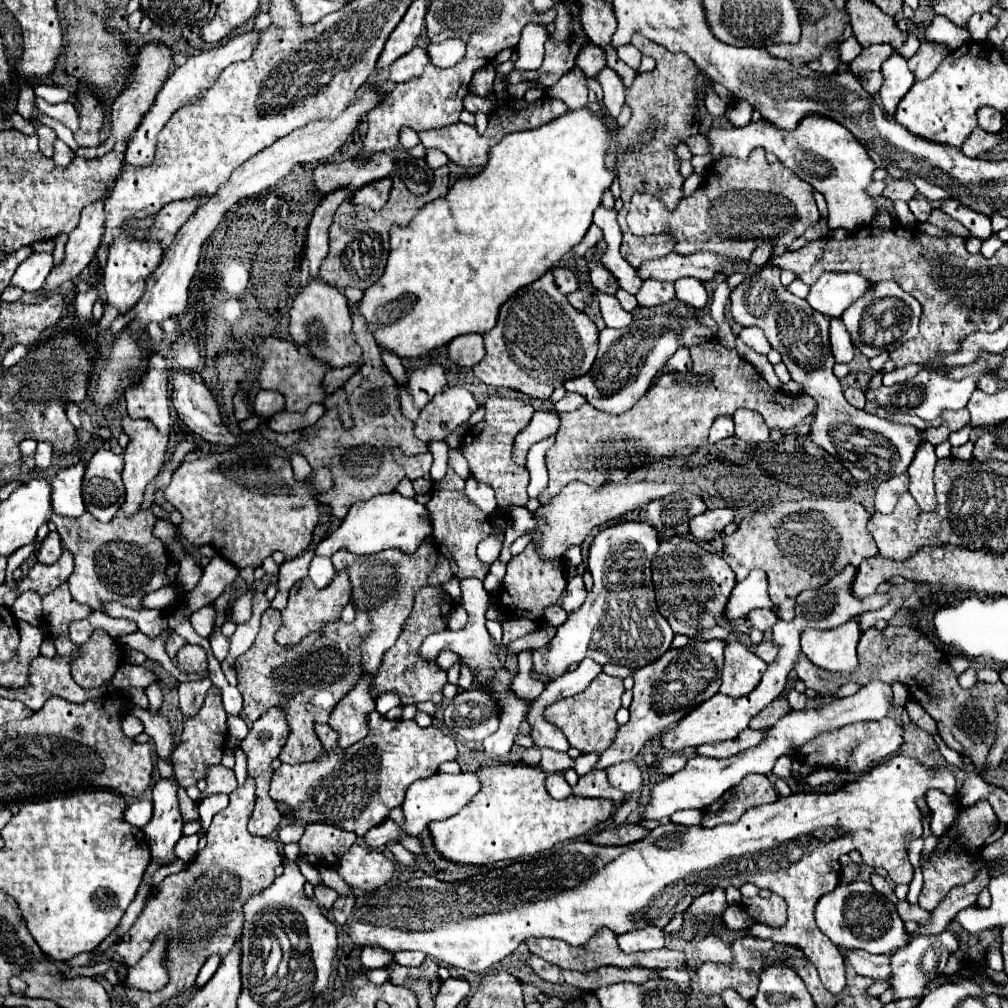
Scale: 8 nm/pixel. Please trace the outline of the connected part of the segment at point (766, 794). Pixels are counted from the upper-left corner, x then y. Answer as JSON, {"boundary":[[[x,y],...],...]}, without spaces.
{"boundary":[[[751,775],[741,785],[727,791],[719,801],[703,811],[703,827],[715,827],[721,823],[735,823],[747,809],[763,805],[765,801],[777,801],[777,793],[765,775]]]}

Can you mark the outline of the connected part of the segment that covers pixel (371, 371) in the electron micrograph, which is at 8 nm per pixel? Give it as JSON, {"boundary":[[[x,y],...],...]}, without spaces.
{"boundary":[[[351,315],[351,317],[353,317],[355,339],[363,349],[363,367],[345,383],[355,427],[349,431],[343,429],[335,409],[325,411],[325,415],[315,425],[305,427],[303,431],[275,433],[265,423],[259,425],[259,431],[269,443],[281,447],[289,455],[293,451],[301,453],[309,461],[313,471],[317,471],[319,467],[331,469],[333,487],[327,491],[317,491],[317,499],[321,505],[331,507],[331,513],[337,519],[343,519],[349,507],[357,501],[369,501],[375,495],[395,491],[399,481],[405,477],[405,469],[393,459],[395,447],[401,449],[407,457],[429,451],[427,443],[415,437],[413,421],[405,419],[401,413],[399,389],[381,361],[381,353],[377,349],[377,343],[373,343],[373,335],[365,329],[363,317],[361,315]]]}

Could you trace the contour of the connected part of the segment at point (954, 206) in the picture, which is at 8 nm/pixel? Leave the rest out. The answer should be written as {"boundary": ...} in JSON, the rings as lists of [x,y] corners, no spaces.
{"boundary":[[[953,199],[951,201],[943,201],[941,203],[941,211],[951,215],[953,219],[961,221],[971,231],[971,235],[977,237],[977,239],[989,239],[993,235],[989,217],[983,215],[983,213],[977,213],[977,211],[965,207],[965,205],[961,205],[961,201],[953,201]]]}

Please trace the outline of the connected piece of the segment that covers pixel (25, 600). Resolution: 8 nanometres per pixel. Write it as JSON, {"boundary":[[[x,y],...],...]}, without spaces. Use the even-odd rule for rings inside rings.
{"boundary":[[[25,591],[11,607],[13,615],[21,621],[27,621],[35,627],[41,625],[41,617],[43,617],[43,611],[41,611],[41,597],[35,593],[35,591]]]}

